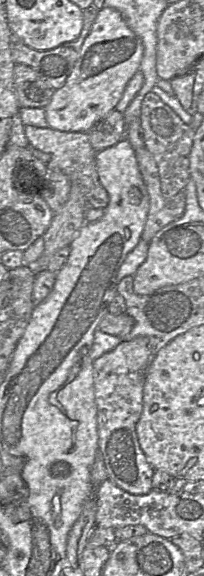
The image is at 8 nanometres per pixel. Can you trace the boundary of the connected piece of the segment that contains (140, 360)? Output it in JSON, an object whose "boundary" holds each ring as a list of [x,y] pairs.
{"boundary":[[[141,336],[122,341],[113,350],[96,359],[93,364],[98,453],[103,456],[108,478],[133,495],[145,495],[153,489],[155,469],[148,463],[140,447],[136,425],[143,409],[143,387],[147,370],[154,355],[152,340]]]}

